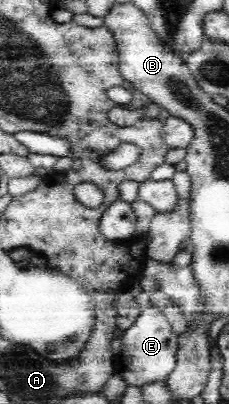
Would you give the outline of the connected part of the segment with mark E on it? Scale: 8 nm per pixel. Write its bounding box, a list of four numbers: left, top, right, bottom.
[118,301,178,388]

